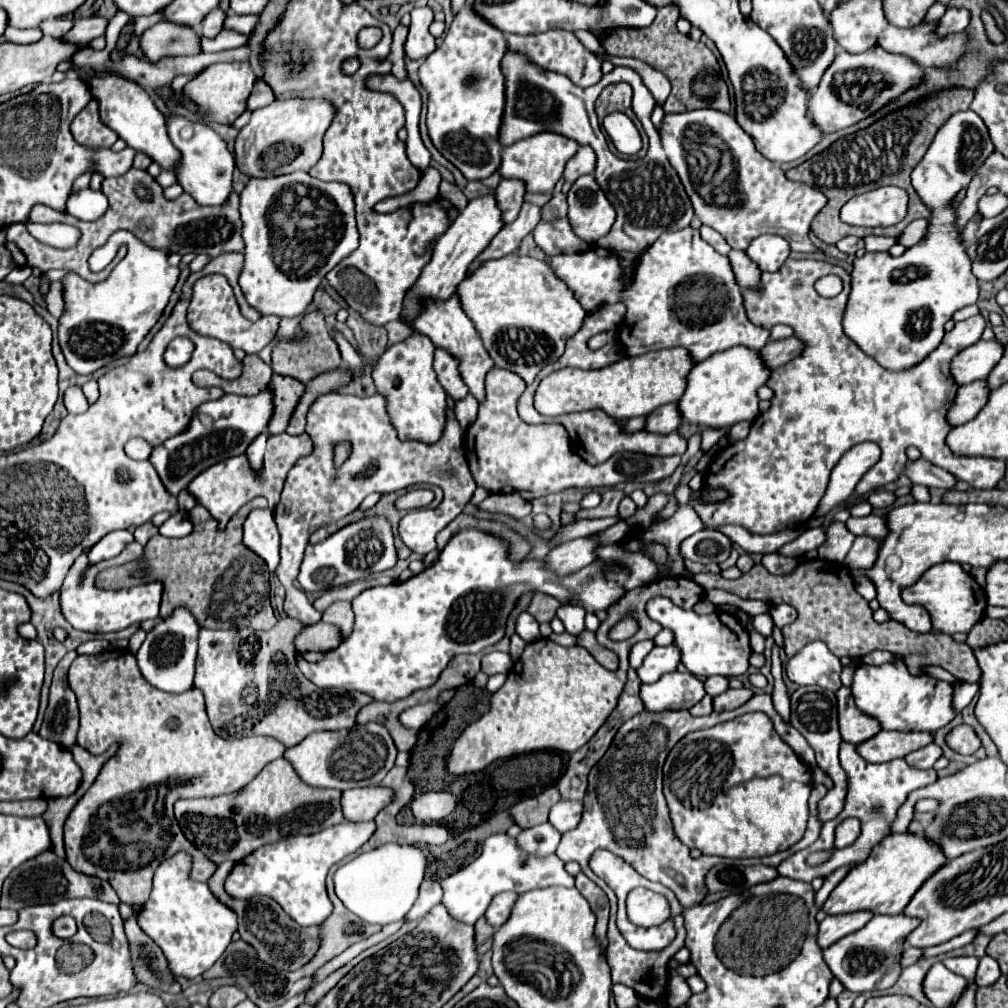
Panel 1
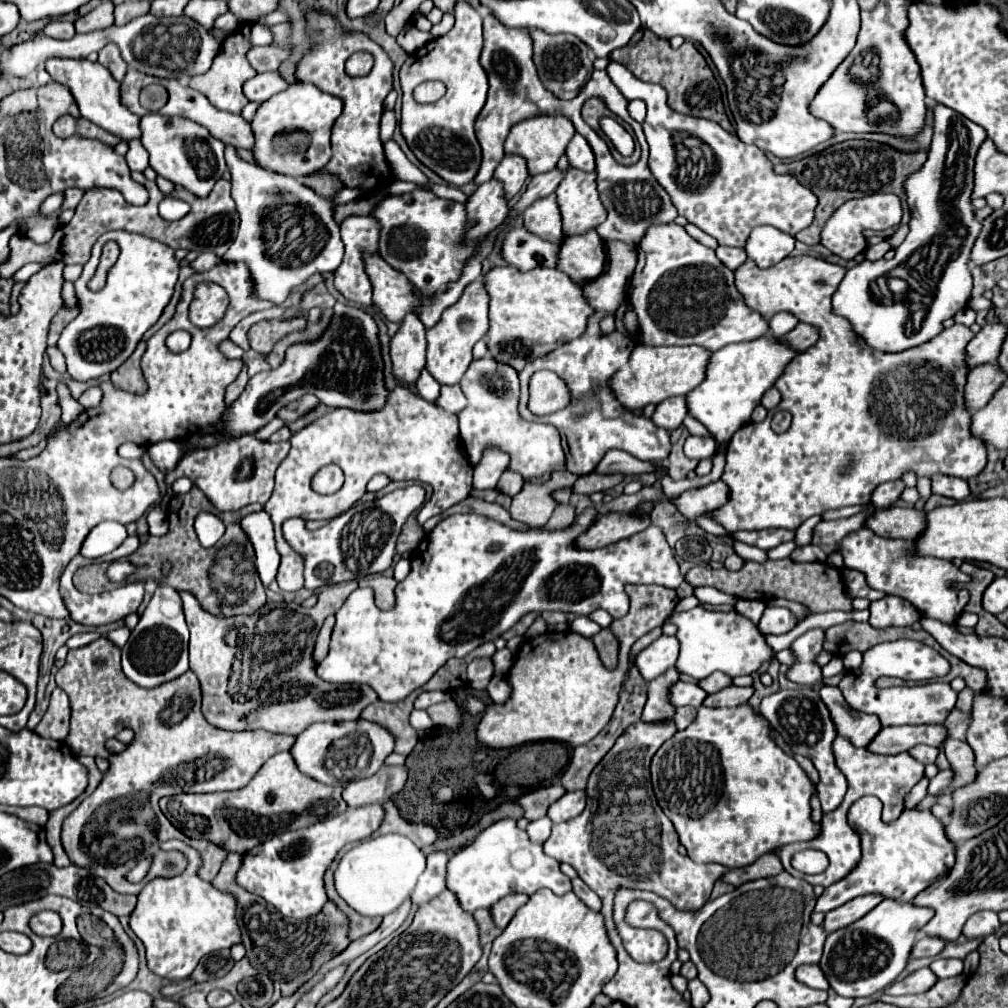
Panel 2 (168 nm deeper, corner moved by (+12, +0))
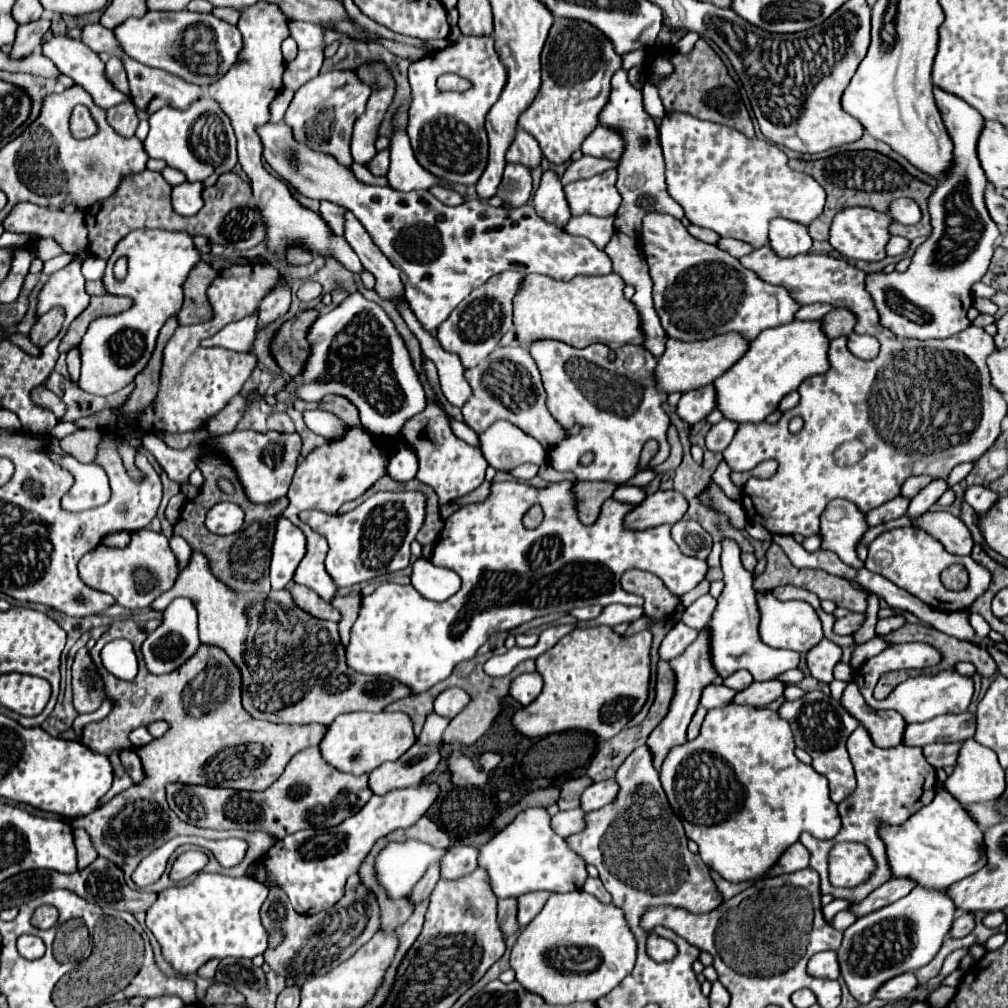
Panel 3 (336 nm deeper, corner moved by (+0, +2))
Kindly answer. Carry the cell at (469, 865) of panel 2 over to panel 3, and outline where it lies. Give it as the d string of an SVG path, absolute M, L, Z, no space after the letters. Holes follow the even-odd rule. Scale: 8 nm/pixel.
M525 809L489 843L479 847L477 863L487 871L497 899L521 897L529 891L567 893L583 887L587 879L585 861L565 847L565 839L553 833L549 821L551 817L545 809Z

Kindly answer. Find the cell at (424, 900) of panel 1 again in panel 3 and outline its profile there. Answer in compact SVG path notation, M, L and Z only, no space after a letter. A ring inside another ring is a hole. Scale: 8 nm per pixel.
M453 847L441 859L441 879L461 879L477 869L477 849L475 847Z

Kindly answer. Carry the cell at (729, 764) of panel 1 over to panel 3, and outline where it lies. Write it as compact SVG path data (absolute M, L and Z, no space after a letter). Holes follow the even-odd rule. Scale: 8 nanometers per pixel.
M729 703L709 709L699 735L693 741L673 747L665 757L661 783L671 807L681 817L687 837L699 845L703 863L733 883L761 879L777 863L781 853L799 841L803 831L815 839L833 839L841 829L837 805L829 799L827 779L795 757L789 723L769 707Z

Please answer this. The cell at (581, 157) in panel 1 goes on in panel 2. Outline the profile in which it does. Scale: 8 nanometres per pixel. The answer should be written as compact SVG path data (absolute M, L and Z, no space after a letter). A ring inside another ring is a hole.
M577 133L571 139L571 143L567 145L567 157L569 157L569 165L581 171L595 171L595 155L583 135Z

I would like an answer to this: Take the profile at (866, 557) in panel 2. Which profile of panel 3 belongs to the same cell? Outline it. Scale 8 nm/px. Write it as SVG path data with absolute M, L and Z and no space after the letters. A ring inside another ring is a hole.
M899 527L899 529L891 529L891 531L881 533L869 545L869 557L865 561L865 569L873 571L877 575L883 575L885 579L895 583L897 587L919 597L929 607L941 609L941 611L967 609L977 597L981 597L981 593L985 593L985 589L989 587L989 581L991 581L991 573L985 567L981 567L979 563L975 563L971 557L957 557L957 555L947 553L939 541L935 541L933 537L925 535L925 531L915 529L915 527ZM953 563L965 565L965 569L969 573L969 587L965 591L957 591L957 593L949 591L943 587L943 583L939 579L941 571Z

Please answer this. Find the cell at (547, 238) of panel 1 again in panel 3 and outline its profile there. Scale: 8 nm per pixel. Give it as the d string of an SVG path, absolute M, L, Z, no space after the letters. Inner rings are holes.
M545 171L541 177L541 185L533 197L533 207L541 219L553 223L557 227L565 227L571 219L569 203L565 199L563 185L553 171Z

